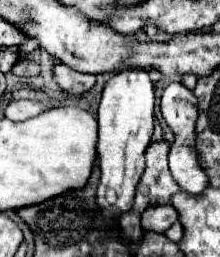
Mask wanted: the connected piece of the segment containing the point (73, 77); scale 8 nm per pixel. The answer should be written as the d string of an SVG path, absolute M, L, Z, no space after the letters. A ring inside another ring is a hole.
M66 64L54 66L54 78L62 90L66 90L68 94L74 94L74 96L88 92L96 82L96 74L82 74L78 70L68 68Z

